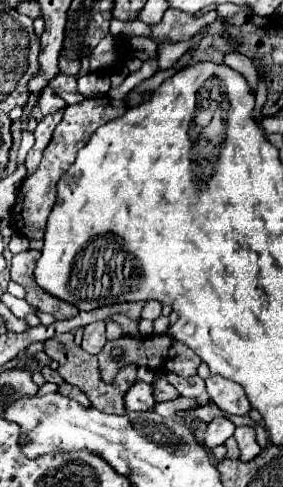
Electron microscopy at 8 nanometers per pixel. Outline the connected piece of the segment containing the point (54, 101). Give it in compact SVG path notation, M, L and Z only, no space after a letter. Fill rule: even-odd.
M46 87L46 89L42 91L40 99L38 99L38 107L40 107L40 111L42 111L44 115L50 115L50 113L54 113L54 111L64 109L66 103L64 103L64 99L60 99L60 95L56 95L56 91L52 91L50 87Z

